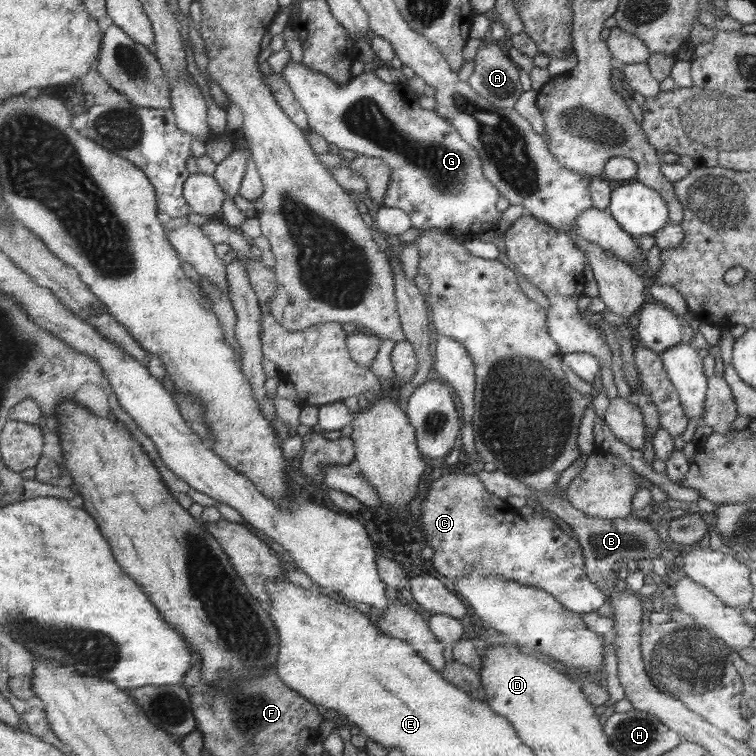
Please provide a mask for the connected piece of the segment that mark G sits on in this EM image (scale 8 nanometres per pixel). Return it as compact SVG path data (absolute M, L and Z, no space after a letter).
M289 61L280 73L296 102L306 114L306 126L326 143L358 155L377 157L390 170L382 206L401 209L409 215L417 229L441 229L453 236L478 238L488 230L497 230L501 211L495 209L498 189L484 176L481 157L449 121L434 110L421 108L422 95L412 91L405 82L385 84L371 71L353 77L347 85L335 85L327 76Z

